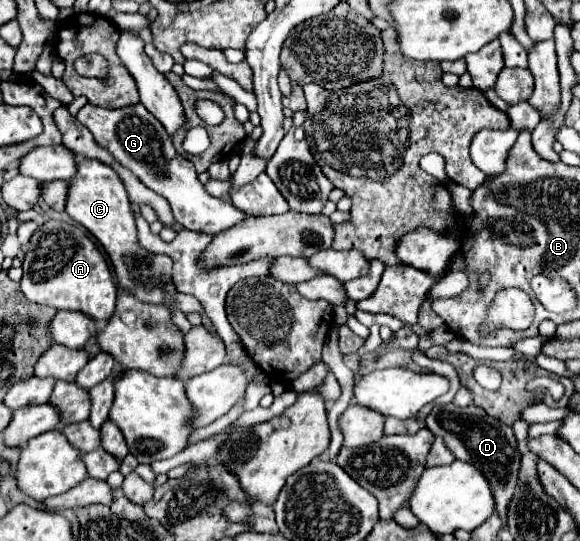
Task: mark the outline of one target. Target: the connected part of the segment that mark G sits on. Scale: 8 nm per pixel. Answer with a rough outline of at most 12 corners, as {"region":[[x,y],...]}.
{"region":[[87,103],[97,145],[169,201],[185,229],[217,235],[249,217],[207,193],[143,105]]}

